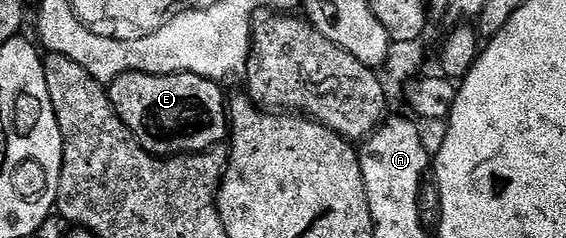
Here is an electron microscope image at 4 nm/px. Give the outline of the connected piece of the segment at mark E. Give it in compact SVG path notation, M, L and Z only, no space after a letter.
M128 71L114 79L108 84L107 90L109 100L115 109L115 113L123 121L123 125L127 125L127 129L139 141L139 145L145 151L149 151L152 155L160 155L162 157L172 157L175 155L192 155L194 153L204 153L210 151L212 147L220 147L226 142L229 133L229 112L227 110L227 95L221 92L222 84L216 79L208 79L207 77L199 77L195 73L187 73L180 71L174 75L152 75L151 73L143 73L142 71Z

